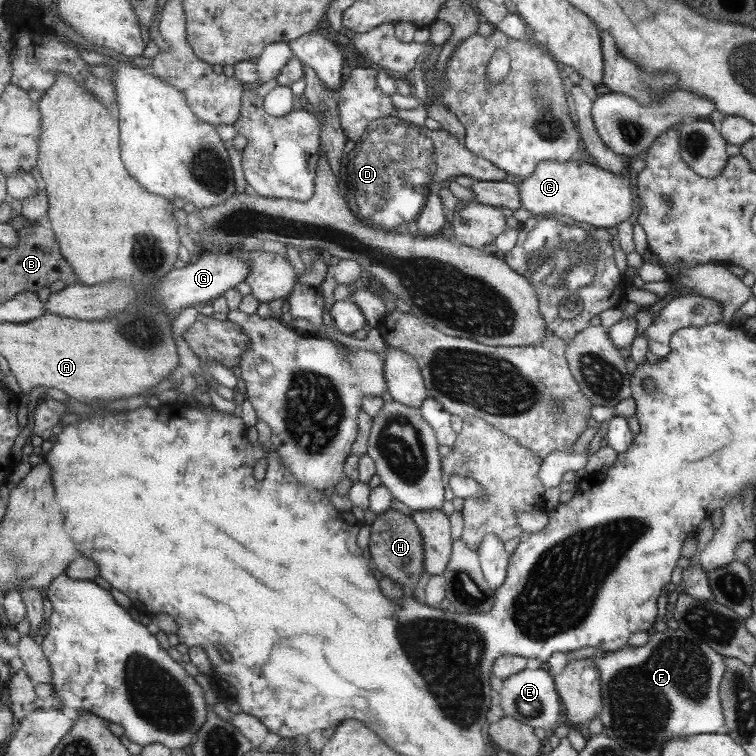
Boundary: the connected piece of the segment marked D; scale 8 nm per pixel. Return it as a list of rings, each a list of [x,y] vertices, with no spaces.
[[[394,114],[386,117],[374,118],[365,126],[363,134],[359,136],[358,140],[354,144],[355,147],[348,154],[345,154],[340,162],[340,167],[338,170],[339,176],[339,185],[343,190],[343,195],[347,201],[348,208],[351,209],[352,215],[357,216],[359,221],[363,221],[364,224],[367,224],[369,228],[376,228],[377,230],[394,231],[396,229],[401,229],[404,225],[411,225],[415,220],[417,220],[418,215],[424,208],[424,204],[427,202],[428,194],[430,190],[428,187],[433,183],[438,183],[441,181],[447,182],[447,179],[457,176],[470,176],[476,181],[487,181],[487,182],[497,182],[510,179],[507,176],[506,172],[503,172],[500,168],[497,168],[491,161],[485,160],[476,154],[469,152],[467,148],[464,147],[464,144],[460,144],[457,141],[455,135],[447,133],[444,129],[427,129],[424,126],[417,126],[413,123],[405,122],[404,120],[399,120]]]

